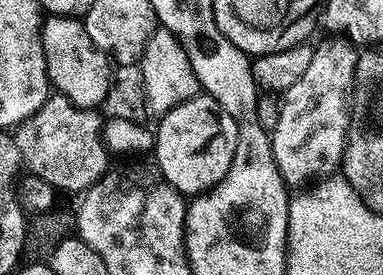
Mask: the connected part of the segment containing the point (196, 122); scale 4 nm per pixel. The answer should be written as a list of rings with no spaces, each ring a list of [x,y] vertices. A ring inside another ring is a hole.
[[[198,95],[168,110],[155,125],[155,164],[161,174],[183,195],[205,193],[219,184],[235,159],[236,117],[214,97]]]

